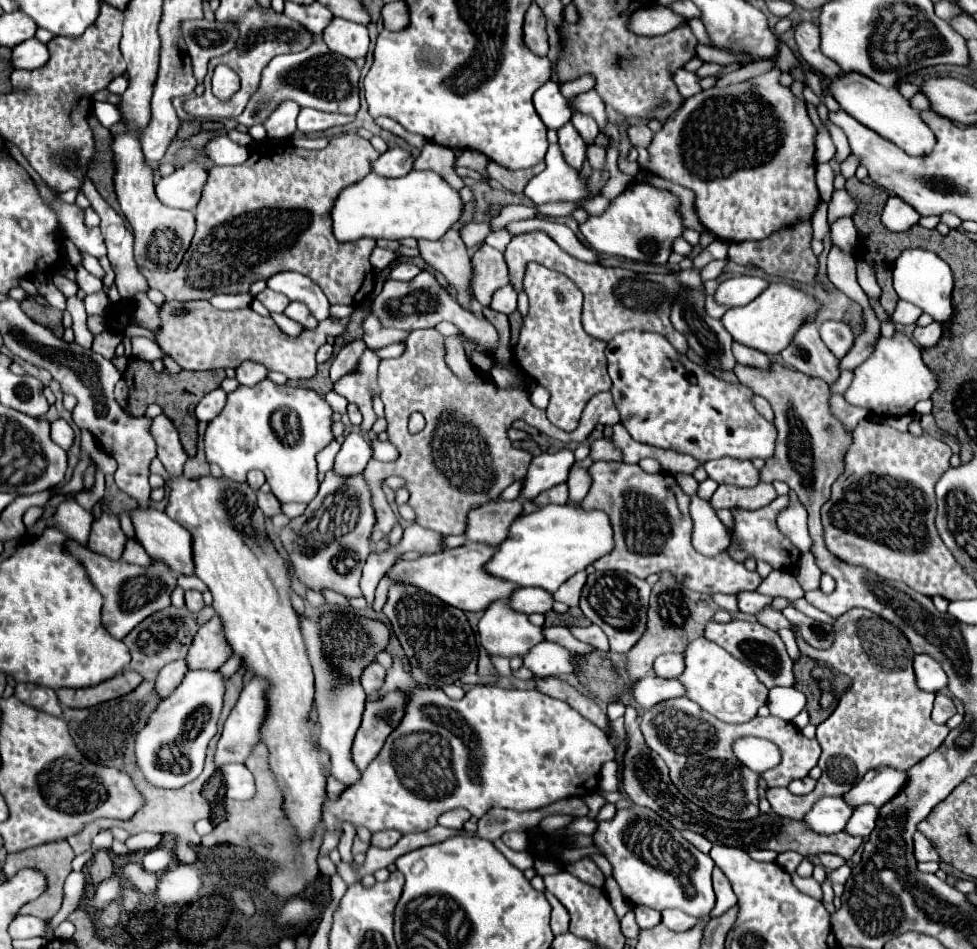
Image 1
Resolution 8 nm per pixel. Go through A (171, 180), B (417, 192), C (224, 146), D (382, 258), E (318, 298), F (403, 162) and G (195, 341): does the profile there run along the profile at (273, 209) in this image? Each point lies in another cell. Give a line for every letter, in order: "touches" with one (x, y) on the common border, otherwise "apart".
A: touches (202, 189)
B: touches (331, 216)
C: touches (235, 164)
D: touches (369, 260)
E: touches (308, 278)
F: touches (374, 161)
G: touches (187, 300)

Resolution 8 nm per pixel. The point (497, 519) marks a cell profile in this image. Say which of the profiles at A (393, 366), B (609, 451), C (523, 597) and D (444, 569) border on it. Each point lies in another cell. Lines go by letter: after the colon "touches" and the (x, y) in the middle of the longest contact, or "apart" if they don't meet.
A: touches (474, 509)
B: apart
C: apart
D: touches (483, 542)

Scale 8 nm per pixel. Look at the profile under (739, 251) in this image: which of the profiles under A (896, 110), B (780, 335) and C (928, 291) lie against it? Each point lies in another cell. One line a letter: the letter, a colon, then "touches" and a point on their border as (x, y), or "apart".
A: apart
B: touches (791, 282)
C: apart

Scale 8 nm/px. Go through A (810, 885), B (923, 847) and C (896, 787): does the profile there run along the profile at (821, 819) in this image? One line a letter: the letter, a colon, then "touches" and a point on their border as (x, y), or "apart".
A: apart
B: apart
C: touches (848, 801)

